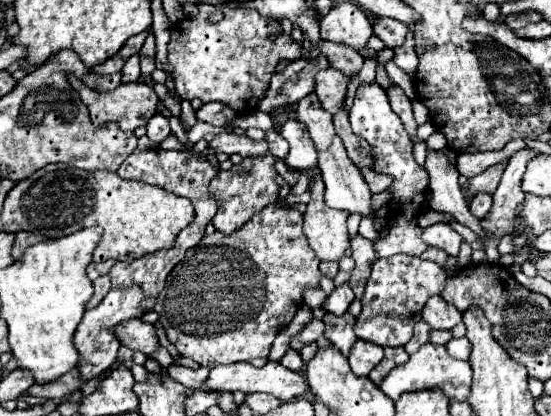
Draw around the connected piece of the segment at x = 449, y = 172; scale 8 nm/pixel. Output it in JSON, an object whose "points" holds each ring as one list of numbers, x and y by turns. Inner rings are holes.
{"points":[[427,151,425,169,431,177,429,193,427,193,429,207,435,211,453,215,461,225,467,225,477,235,483,233,479,229,479,219,471,217,471,213,469,213,463,189,457,183,459,171,457,171,455,163,451,163,443,151]]}

